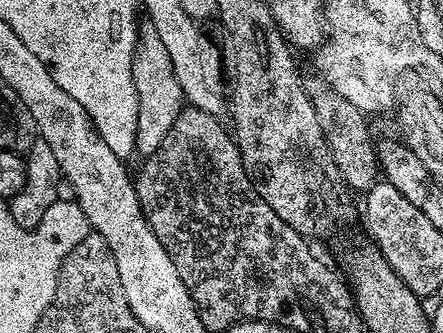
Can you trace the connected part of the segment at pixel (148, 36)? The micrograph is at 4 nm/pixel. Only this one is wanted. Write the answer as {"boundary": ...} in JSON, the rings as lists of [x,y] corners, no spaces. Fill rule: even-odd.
{"boundary":[[[148,21],[142,22],[137,32],[137,47],[133,51],[131,61],[131,81],[135,85],[135,93],[139,101],[136,154],[148,157],[160,147],[166,146],[171,125],[175,125],[175,117],[179,117],[179,113],[186,106],[179,77],[175,77],[175,69],[171,65],[171,53],[167,53],[167,45],[159,41],[159,33],[155,33],[155,25]]]}

